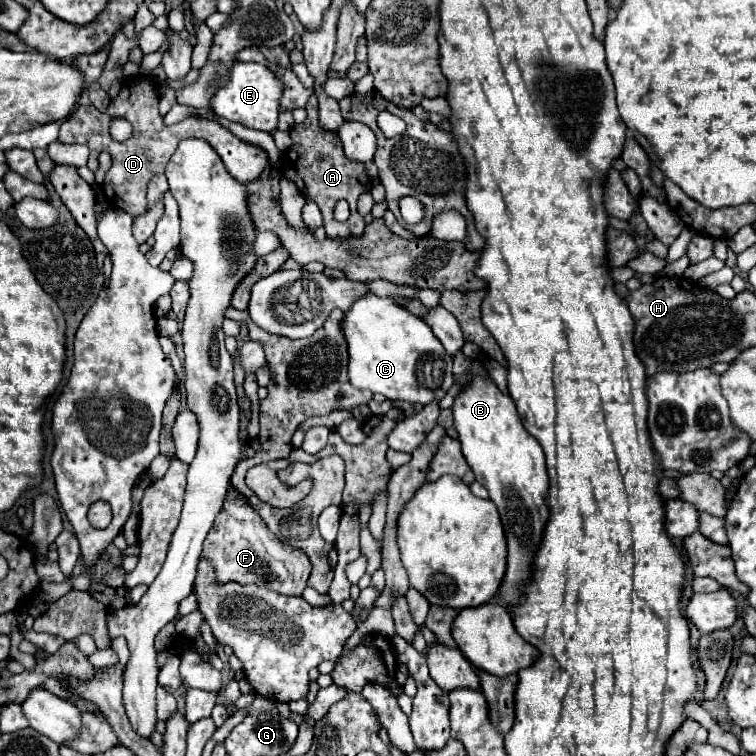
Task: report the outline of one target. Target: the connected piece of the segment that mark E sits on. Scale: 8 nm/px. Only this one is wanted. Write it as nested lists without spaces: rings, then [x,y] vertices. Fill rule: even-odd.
[[[235,63],[231,69],[231,79],[227,87],[223,87],[213,97],[213,111],[219,117],[225,117],[229,121],[237,121],[251,129],[261,131],[275,131],[277,129],[277,117],[279,117],[279,101],[283,95],[283,81],[265,65],[259,63]]]

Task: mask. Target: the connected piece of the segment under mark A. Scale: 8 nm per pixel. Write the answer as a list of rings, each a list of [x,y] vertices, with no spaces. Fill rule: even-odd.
[[[313,95],[309,97],[305,109],[309,113],[305,123],[293,125],[293,129],[289,131],[295,147],[293,147],[291,155],[287,155],[285,161],[283,161],[283,177],[289,179],[291,183],[295,183],[297,189],[305,195],[305,199],[311,199],[319,205],[319,209],[323,213],[327,237],[333,237],[333,239],[337,239],[337,237],[345,239],[349,235],[359,237],[363,233],[365,219],[357,211],[357,197],[371,189],[371,181],[365,173],[363,163],[349,163],[349,159],[343,155],[343,147],[339,147],[337,133],[319,131],[317,103],[315,103]],[[339,199],[345,199],[351,207],[351,217],[345,223],[339,223],[333,217],[333,211],[335,211],[335,205],[337,205]]]

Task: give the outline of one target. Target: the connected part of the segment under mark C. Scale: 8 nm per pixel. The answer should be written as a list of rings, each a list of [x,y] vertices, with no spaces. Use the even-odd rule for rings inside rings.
[[[369,293],[367,297],[357,299],[351,311],[343,317],[343,333],[349,343],[349,381],[357,389],[381,393],[387,399],[427,405],[431,401],[441,401],[455,385],[453,357],[445,351],[439,339],[435,339],[431,327],[427,327],[421,317],[395,305],[389,297],[377,297]]]

